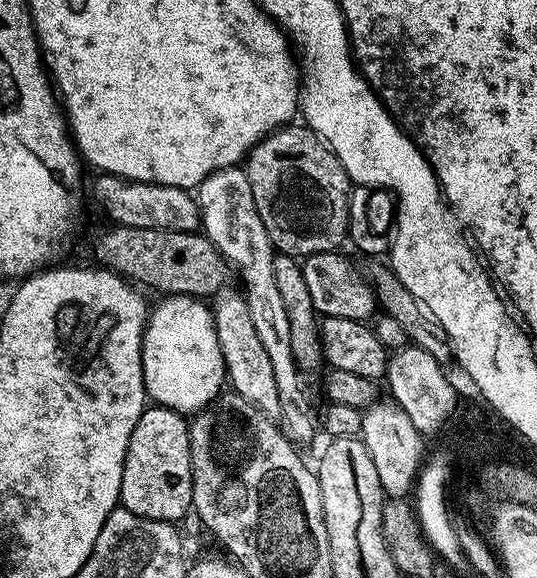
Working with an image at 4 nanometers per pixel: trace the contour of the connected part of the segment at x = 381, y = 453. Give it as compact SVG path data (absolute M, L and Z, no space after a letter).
M376 401L362 412L363 430L361 438L365 449L369 449L369 457L373 457L373 466L377 469L377 477L381 477L384 496L407 497L416 486L420 468L424 464L424 436L414 427L406 413L394 401Z

